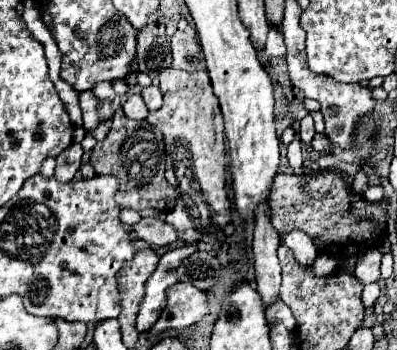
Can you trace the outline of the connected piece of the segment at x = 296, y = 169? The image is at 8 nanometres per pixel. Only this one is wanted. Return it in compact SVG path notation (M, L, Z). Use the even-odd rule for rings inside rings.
M295 133L295 139L287 145L287 159L289 159L289 165L293 167L293 173L303 177L305 171L301 167L301 161L303 161L303 153L301 153L301 141L299 141L299 133Z

